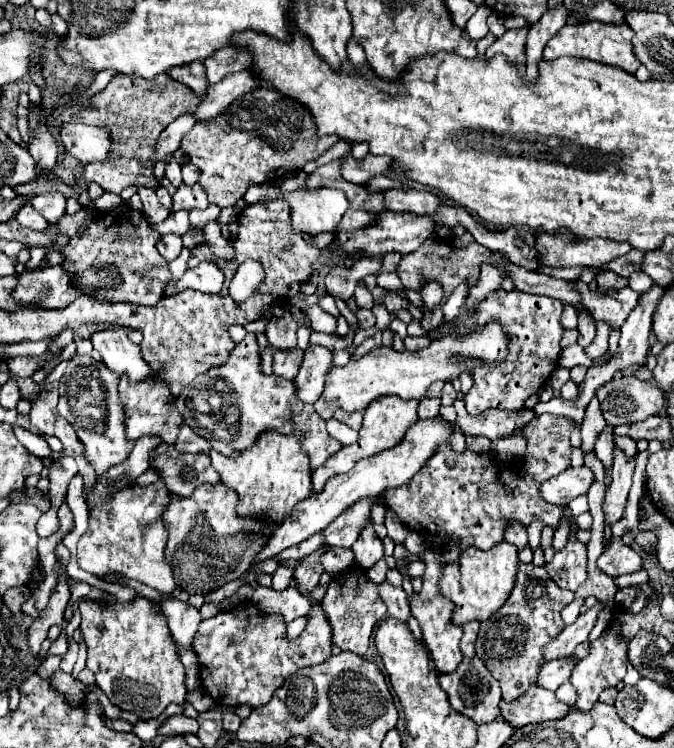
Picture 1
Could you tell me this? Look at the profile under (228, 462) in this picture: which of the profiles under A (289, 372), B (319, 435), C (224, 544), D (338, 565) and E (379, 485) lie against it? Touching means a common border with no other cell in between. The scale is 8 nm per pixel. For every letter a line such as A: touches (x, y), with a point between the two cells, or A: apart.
A: apart
B: touches (279, 433)
C: touches (236, 505)
D: apart
E: touches (291, 510)

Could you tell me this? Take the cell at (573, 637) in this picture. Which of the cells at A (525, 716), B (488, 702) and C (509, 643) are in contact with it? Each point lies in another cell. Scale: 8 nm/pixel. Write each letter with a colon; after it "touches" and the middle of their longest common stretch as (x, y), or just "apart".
A: apart
B: apart
C: touches (549, 641)

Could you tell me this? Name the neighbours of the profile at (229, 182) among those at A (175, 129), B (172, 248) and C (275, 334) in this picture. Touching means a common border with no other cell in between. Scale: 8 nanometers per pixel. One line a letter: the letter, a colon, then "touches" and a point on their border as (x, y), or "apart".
A: touches (185, 134)
B: apart
C: apart

